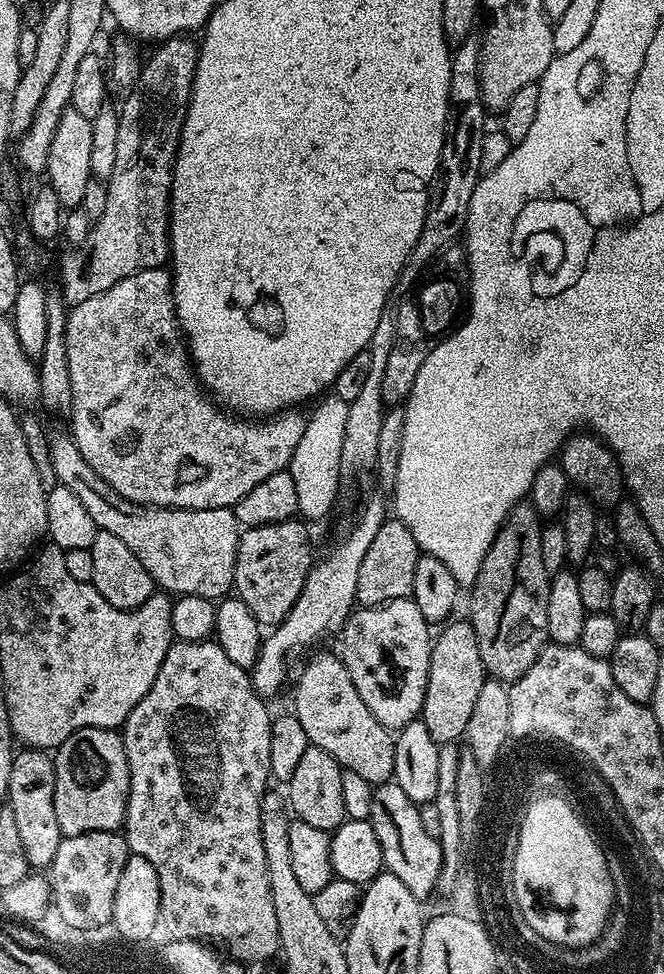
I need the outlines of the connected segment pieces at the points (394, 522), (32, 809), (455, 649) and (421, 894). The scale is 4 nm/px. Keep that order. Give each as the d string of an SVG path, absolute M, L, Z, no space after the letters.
M399 518L385 519L382 530L370 542L366 554L362 557L362 566L358 570L358 590L356 603L362 608L377 608L391 600L403 600L411 597L414 586L414 570L421 555L414 534Z
M29 747L20 751L12 757L6 804L14 810L14 819L18 821L18 830L22 833L22 850L26 850L29 865L33 869L42 870L52 864L58 843L63 840L54 811L56 766L47 751Z
M471 619L455 620L445 623L435 633L430 654L426 698L419 715L426 730L430 730L430 738L434 738L434 742L439 745L456 744L464 736L466 726L470 722L470 714L474 705L478 703L478 694L482 694L482 686L486 679L486 669Z
M391 780L375 787L369 820L382 846L387 871L401 879L417 900L425 901L439 885L442 850L439 839L423 829L419 805L410 801L396 781Z

